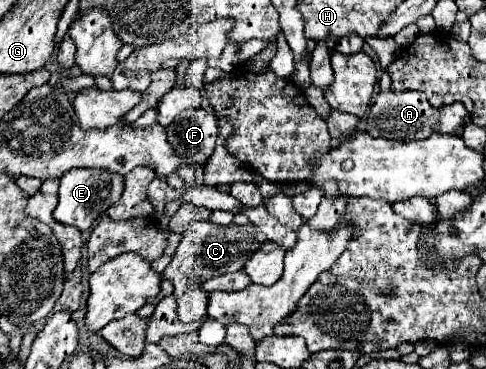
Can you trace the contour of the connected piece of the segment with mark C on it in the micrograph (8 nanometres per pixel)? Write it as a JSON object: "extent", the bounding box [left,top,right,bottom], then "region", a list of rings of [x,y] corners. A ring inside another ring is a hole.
{"extent":[164,220,264,322],"region":[[[210,220],[206,222],[194,222],[180,238],[180,244],[172,256],[172,262],[164,270],[164,278],[174,284],[174,298],[178,302],[178,316],[182,322],[194,322],[206,316],[206,302],[208,294],[202,290],[202,282],[220,276],[224,272],[236,272],[242,270],[248,262],[250,254],[260,246],[264,240],[264,234],[254,226],[218,226]]]}

